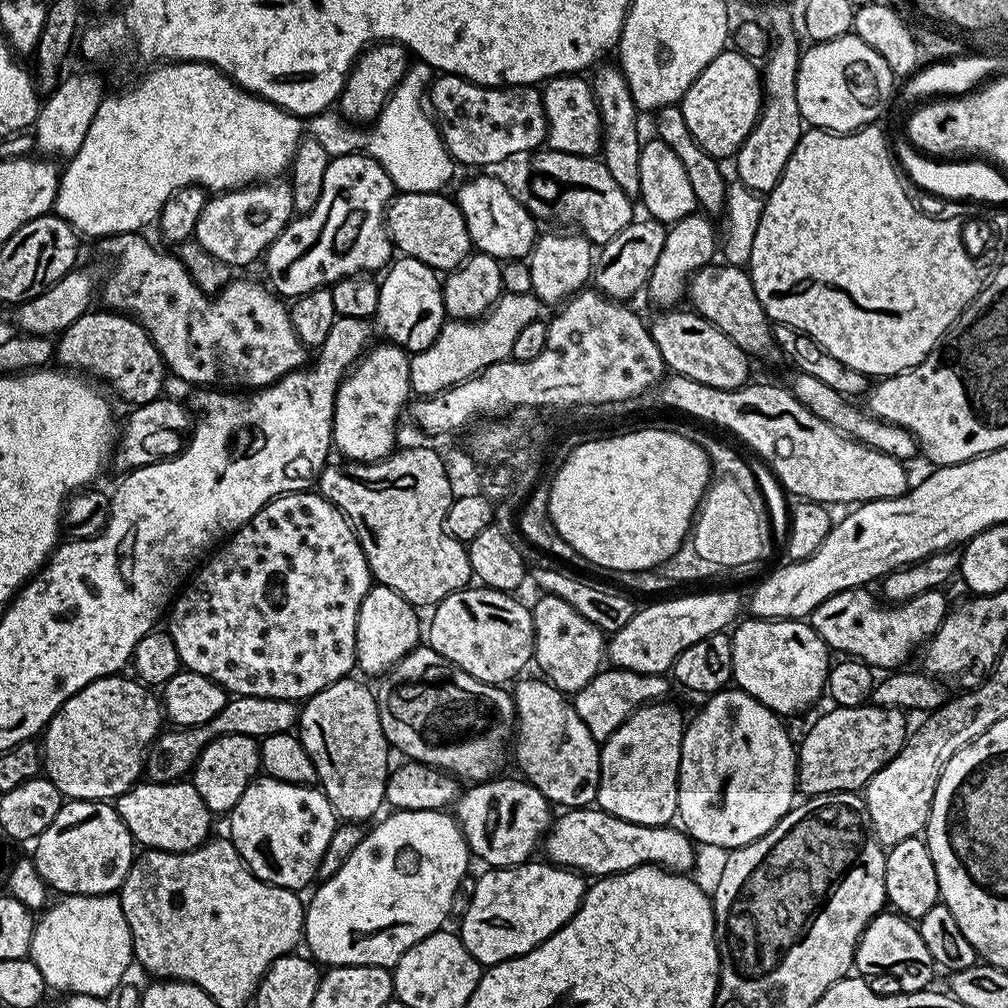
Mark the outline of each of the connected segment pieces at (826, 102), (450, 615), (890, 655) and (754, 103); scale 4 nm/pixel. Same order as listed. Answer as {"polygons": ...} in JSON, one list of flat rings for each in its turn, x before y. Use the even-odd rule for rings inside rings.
{"polygons":[[[855,34,836,37,830,41,813,43,803,49,798,74,796,75,796,93,798,94,798,110,805,125,812,128,823,128,826,132,855,132,858,128,872,126,888,108,888,103,893,103,894,93,898,88,897,77,892,75,890,66,886,66,886,58,878,54,862,38]],[[483,586,460,588,431,609,432,621,426,624,427,647,487,684,504,686,515,681,534,660,532,609,516,598]],[[867,587,851,588,826,598,826,602,822,602,812,611,810,617,812,629,820,635,833,653,840,652,836,654,843,654,848,658,862,660,874,670,903,669,907,665,904,663,911,658,912,651,916,647,917,651,921,646,927,644,931,640,932,635,940,629,942,622,949,614,950,603,948,604,947,598,943,596,945,594,943,591,933,590,905,600,903,604,885,606,875,595,872,597,868,591]],[[725,50,694,78,679,105,682,118,686,118,686,126,690,126,690,134,694,134,698,146,717,158,732,158,755,126,763,103,761,69,741,52]]]}

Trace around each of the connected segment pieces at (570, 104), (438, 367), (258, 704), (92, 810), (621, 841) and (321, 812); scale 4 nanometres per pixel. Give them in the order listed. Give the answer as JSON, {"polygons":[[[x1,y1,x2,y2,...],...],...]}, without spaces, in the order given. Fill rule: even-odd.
{"polygons":[[[561,74,543,85,542,95,544,117,548,123,547,147,554,151,595,157,602,148,604,127,596,99,592,96,591,83,580,74]],[[531,292,518,297,518,304,520,304,518,323,508,324,508,316,500,312,501,310,493,310,475,322,449,319,436,341,426,350,415,353,409,359,413,393,420,398,433,396,464,380,469,380,472,376,479,376,484,369,500,360,509,359,514,350,514,338,518,338,520,326,530,326,530,322,537,319,539,312,536,311,541,311,542,308,540,301]],[[232,696,210,718,210,722,200,724,197,728,177,727,176,732,161,731,152,741,151,748,146,753,146,776,149,781,165,784,171,780,187,777,196,766,196,758,200,751,220,736,253,736,261,741,270,734,292,732,298,724,298,708,291,700,282,698,254,698,253,696]],[[102,800,65,802,58,810,58,814,54,814,54,822,50,822,50,826,46,826,46,830,42,830,42,834,36,837,34,847,36,847,34,863,45,885,53,893,65,892,68,896,81,896,81,898,119,893,134,859,134,851,132,852,134,841,130,830,116,813,115,807]],[[599,806,570,808,555,817,542,840,549,861,571,868,588,878,616,876,644,864,655,864,669,872,688,874,698,863,697,845,687,832,676,826,642,826,603,812]],[[261,775,253,780,250,786,246,786,242,798,238,798,227,820,228,828,232,831,231,842,240,857,248,863,249,870,259,880,293,890,301,890,300,888,316,880,320,859,322,854,326,854,326,846,330,846,330,838,338,823,338,817,331,802,319,787,282,782,266,775]]]}

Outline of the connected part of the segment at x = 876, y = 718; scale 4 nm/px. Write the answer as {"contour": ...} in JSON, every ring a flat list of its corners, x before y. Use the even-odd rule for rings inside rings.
{"contour":[[837,708,820,716,812,729,798,744,798,788,805,797,821,796,827,792,855,792,863,789,868,779,884,764,888,764,904,746,910,735,910,727,904,719,905,713,899,708]]}

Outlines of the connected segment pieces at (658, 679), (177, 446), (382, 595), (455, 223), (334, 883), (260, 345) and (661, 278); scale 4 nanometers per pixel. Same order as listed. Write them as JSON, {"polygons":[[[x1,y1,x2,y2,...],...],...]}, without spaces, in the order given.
{"polygons":[[[608,666,590,678,582,690,575,692,576,713,582,722,586,722,592,737,603,742,610,738,610,734,614,734,614,730,618,730,618,726,622,726,622,722,626,722,626,718,630,718,630,714,646,704,663,701,667,697,664,695,668,692,668,684,670,685,669,677,664,674,655,676]],[[161,395,160,399,137,404,131,409,128,421,123,421,118,432,118,443,114,449,114,464,123,470,141,468,169,460,184,451,190,439,190,412,183,408,179,399]],[[373,583,362,598,356,627,356,663,359,671,387,673,402,657,416,649,422,640,422,620,416,617,417,609,384,584]],[[443,191,430,193,400,192,388,205,386,223,393,245,403,255,418,258,426,266,447,274,473,251,466,218,451,195]],[[434,810,393,811,388,815,392,816,386,817,373,832,371,829,365,835,364,841,354,850,354,854,350,854,350,858,346,858,346,862,342,862,340,869,329,880,325,880,319,885,320,889,313,894,312,901,310,899,307,901,302,940,305,945,308,943,309,950,307,949,307,951,310,953,311,959,319,962,321,965,376,964,379,968,391,969,402,958,402,954,406,950,410,950,410,946,422,942,422,938,441,931,445,927,444,919,449,919,454,894,460,889,462,881,469,875,468,860,470,861,470,853,468,844,464,840,463,831,457,824,455,816,444,810,438,812]],[[122,232,118,236,106,236,99,241,100,248,116,261,112,273,102,280,105,309,122,312,137,320,150,334,154,346,164,359,164,367,189,386,223,386,228,390,255,390,277,384,286,374,305,367,304,343,294,334,294,326,285,301,263,283,233,279,215,295,203,292,187,272,186,266,176,254,155,248,140,232]],[[693,214,682,218,671,225,666,234,666,242,662,242,662,254,658,254,658,262,654,262,652,273,648,275,646,293,657,304,657,309,672,310,681,299,685,299,688,282,695,272,713,263,718,252,718,228,713,221,704,214]]]}

